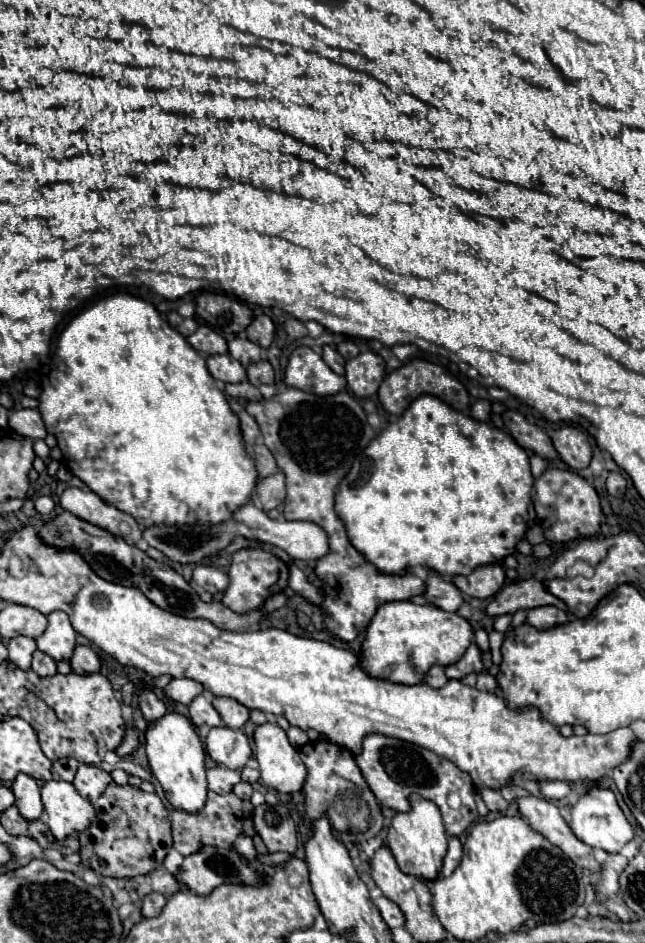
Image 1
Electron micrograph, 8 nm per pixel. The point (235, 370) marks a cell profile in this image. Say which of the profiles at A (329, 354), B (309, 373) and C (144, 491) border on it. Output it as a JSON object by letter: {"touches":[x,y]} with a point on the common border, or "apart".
{"A":"apart","B":"apart","C":{"touches":[208,370]}}

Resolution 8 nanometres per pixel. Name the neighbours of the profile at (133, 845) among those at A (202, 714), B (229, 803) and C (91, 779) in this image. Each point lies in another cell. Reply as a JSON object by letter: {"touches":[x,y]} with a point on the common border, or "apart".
{"A":"apart","B":{"touches":[171,829]},"C":{"touches":[103,792]}}

